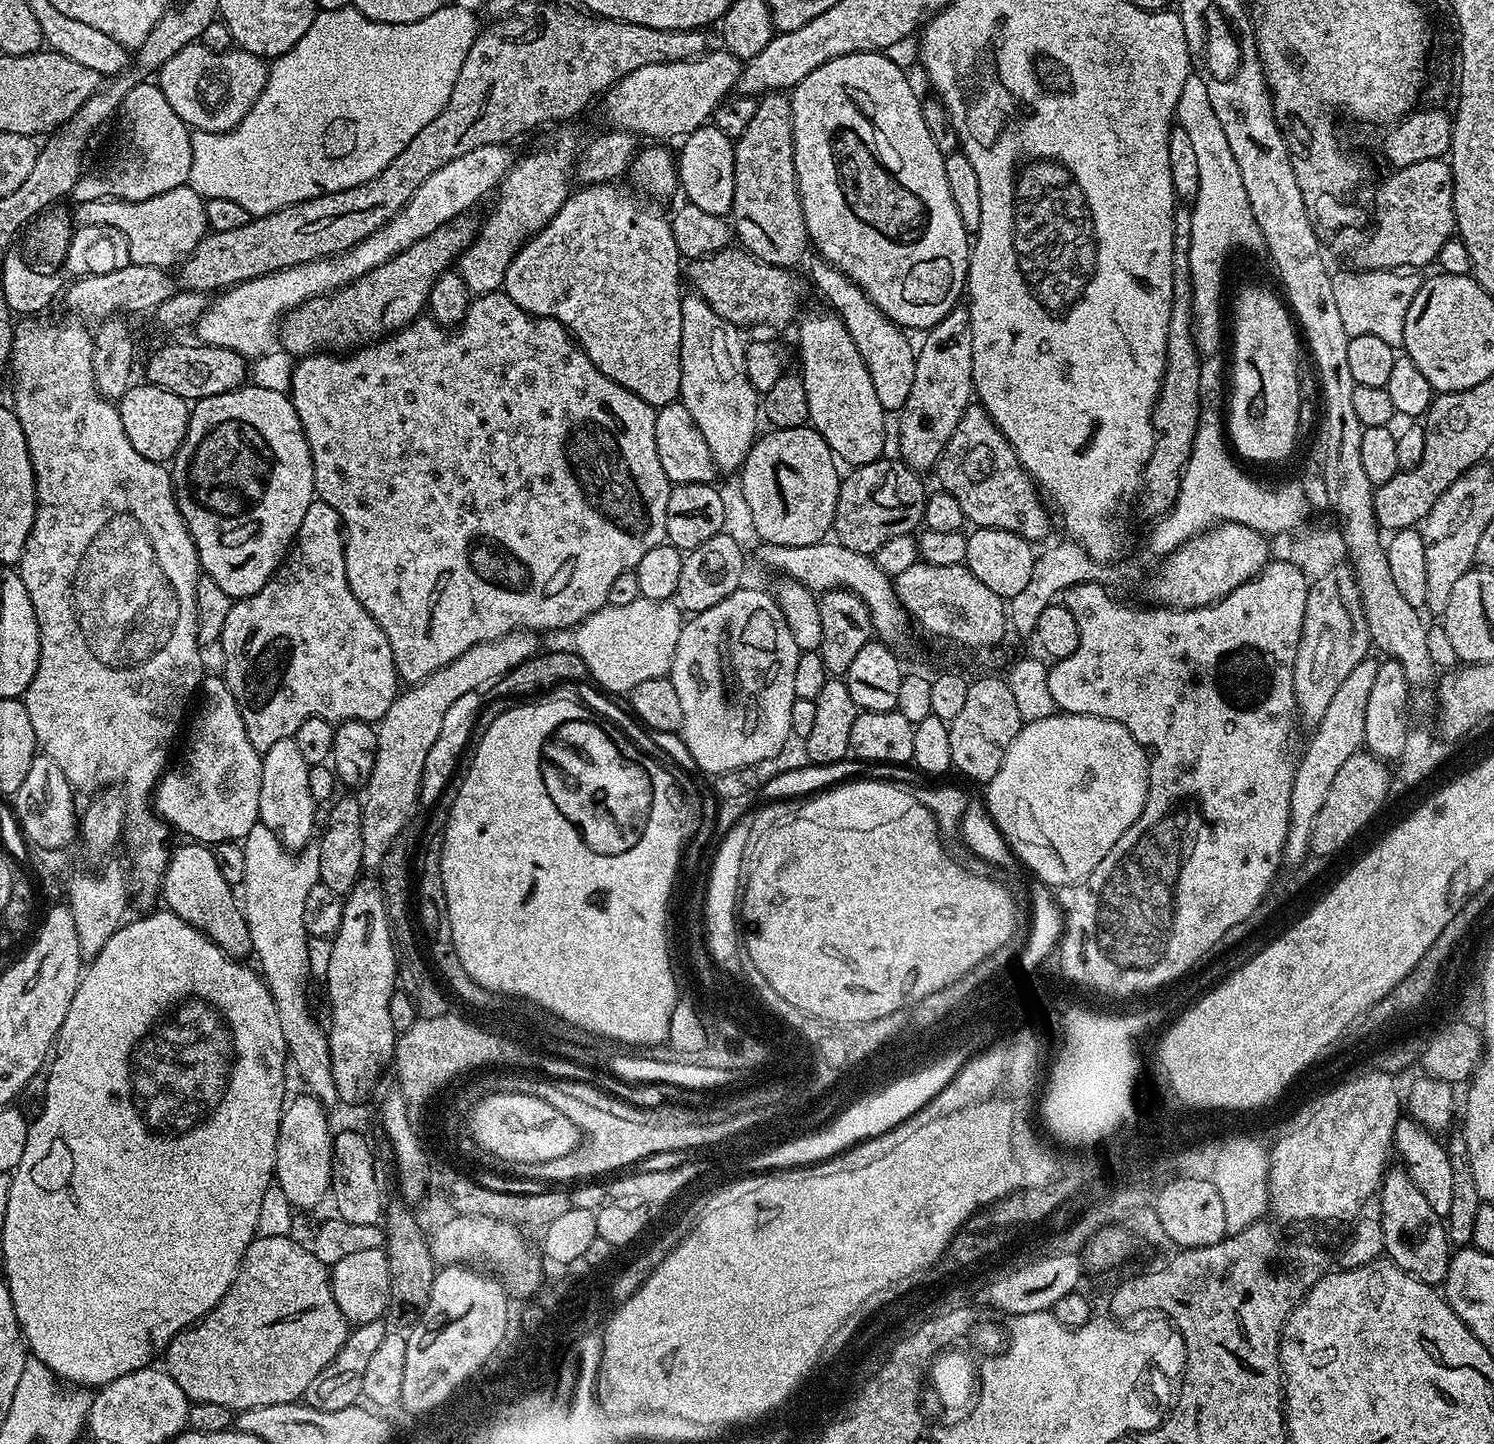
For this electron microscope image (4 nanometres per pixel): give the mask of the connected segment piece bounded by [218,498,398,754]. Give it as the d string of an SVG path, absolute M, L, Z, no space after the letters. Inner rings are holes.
M313 499L310 510L302 517L302 526L298 526L298 534L294 541L294 547L289 551L286 559L292 563L292 568L285 568L282 564L277 568L276 573L258 590L258 594L245 596L237 599L233 603L230 614L226 614L226 626L222 626L222 634L218 641L218 649L224 655L224 669L222 675L228 683L230 694L234 694L234 702L238 702L238 710L242 714L242 722L246 726L246 738L256 747L257 752L263 754L270 750L274 742L282 739L295 737L298 726L306 722L306 718L317 716L326 718L333 722L343 722L345 720L354 720L363 722L363 720L372 720L378 722L390 710L390 706L398 695L398 677L396 675L396 663L394 654L390 650L390 642L384 637L384 632L374 622L374 618L358 602L354 596L354 590L350 590L350 582L346 578L346 558L344 557L344 534L340 523L340 515L334 506L330 506L322 499Z

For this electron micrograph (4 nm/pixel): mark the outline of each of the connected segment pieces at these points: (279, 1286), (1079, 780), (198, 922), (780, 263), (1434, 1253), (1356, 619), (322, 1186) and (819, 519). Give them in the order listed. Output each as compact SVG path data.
M291 1235L264 1237L250 1242L238 1274L226 1294L201 1320L172 1339L162 1353L163 1367L182 1388L189 1401L226 1406L239 1414L251 1408L294 1404L312 1383L319 1381L324 1367L342 1350L350 1325L338 1310L332 1293L329 1265L314 1258L311 1247L292 1240Z
M1053 714L1041 720L1029 720L1021 727L1020 733L1014 738L1014 742L1010 742L1002 758L998 774L994 774L994 778L987 781L986 788L988 788L988 798L986 797L988 815L996 824L997 830L1011 845L1015 859L1020 864L1024 863L1033 872L1032 876L1037 881L1049 886L1067 886L1085 880L1096 869L1098 862L1102 862L1102 858L1110 854L1114 842L1118 842L1118 838L1122 838L1122 834L1126 834L1126 830L1130 830L1130 826L1134 826L1134 822L1142 814L1148 801L1148 753L1130 734L1130 730L1126 730L1126 726L1118 722L1087 714L1082 716Z
M184 842L180 849L173 851L168 857L168 865L164 871L162 885L162 900L166 903L167 911L173 912L178 918L182 918L188 924L193 924L197 930L204 932L214 941L222 951L230 958L248 958L253 955L250 942L250 930L244 921L244 909L241 901L234 893L233 885L222 878L222 870L218 870L215 851L209 845L199 842Z
M784 92L759 97L750 126L735 137L734 202L730 224L739 247L775 268L795 269L810 241L794 170L792 101Z
M1389 1167L1385 1171L1378 1189L1378 1219L1382 1226L1384 1252L1387 1259L1414 1278L1433 1286L1439 1285L1448 1272L1450 1259L1450 1241L1445 1221L1434 1214L1430 1202L1426 1202L1422 1190L1418 1190L1407 1171L1403 1167L1395 1167Z
M1339 566L1330 569L1325 577L1313 579L1308 589L1302 634L1294 662L1294 698L1301 725L1305 724L1308 730L1312 730L1322 722L1339 684L1369 652L1367 620L1351 567Z
M315 1095L296 1096L287 1101L280 1116L280 1129L276 1143L276 1170L274 1180L285 1191L286 1198L293 1206L301 1204L304 1208L319 1209L329 1195L334 1184L334 1128L328 1125L325 1105L316 1099Z
M777 428L768 430L761 435L748 456L744 460L743 468L739 469L740 488L744 491L744 504L748 507L748 516L756 527L759 538L765 544L778 546L810 546L819 544L824 536L833 531L836 522L836 507L840 493L842 472L839 472L838 461L833 456L826 438L818 434L815 428Z

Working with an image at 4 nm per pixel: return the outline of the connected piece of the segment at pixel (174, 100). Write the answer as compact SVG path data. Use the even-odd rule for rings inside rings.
M197 42L178 50L178 54L174 54L174 58L170 58L170 62L160 68L158 83L174 114L178 114L178 118L182 118L182 122L187 124L189 129L198 132L231 132L252 111L254 102L264 89L268 70L265 57L243 50L220 51Z

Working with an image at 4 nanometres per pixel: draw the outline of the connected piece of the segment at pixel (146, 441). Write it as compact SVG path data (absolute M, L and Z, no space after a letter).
M147 382L133 383L126 394L118 401L122 430L126 430L126 438L130 438L130 446L155 464L171 461L188 429L189 401L178 394L170 394L170 390L162 390Z

